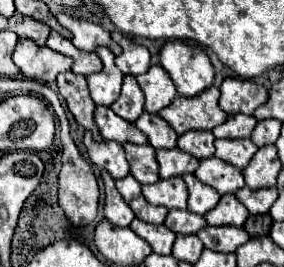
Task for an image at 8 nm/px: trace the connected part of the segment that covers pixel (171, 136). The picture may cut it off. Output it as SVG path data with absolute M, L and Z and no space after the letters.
M142 113L134 125L148 137L154 149L176 149L178 135L166 121L162 121L162 117L152 113Z

